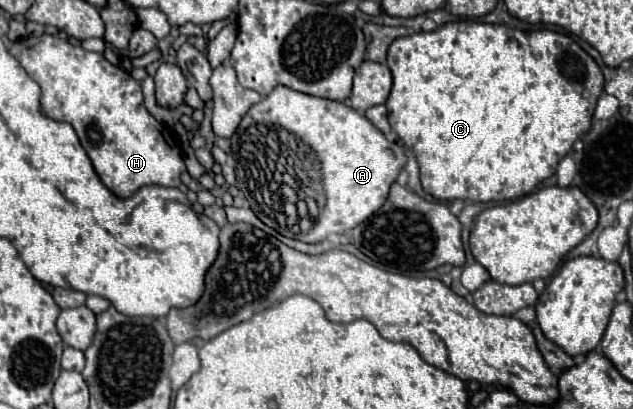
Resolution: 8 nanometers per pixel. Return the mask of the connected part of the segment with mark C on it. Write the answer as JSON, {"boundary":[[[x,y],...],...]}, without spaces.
{"boundary":[[[453,21],[437,27],[431,33],[415,33],[409,37],[399,37],[391,43],[387,53],[387,67],[393,75],[393,89],[391,89],[391,107],[387,105],[389,117],[391,117],[391,129],[399,135],[399,139],[415,153],[419,167],[421,167],[421,183],[427,195],[431,195],[437,201],[475,201],[475,203],[487,203],[487,201],[509,201],[517,199],[521,195],[531,193],[541,181],[549,179],[553,171],[557,169],[557,163],[571,153],[573,143],[589,131],[591,117],[597,105],[597,99],[603,93],[603,73],[599,65],[567,35],[539,29],[539,31],[521,31],[511,29],[505,25],[489,25],[489,23],[477,23],[477,21]]]}

